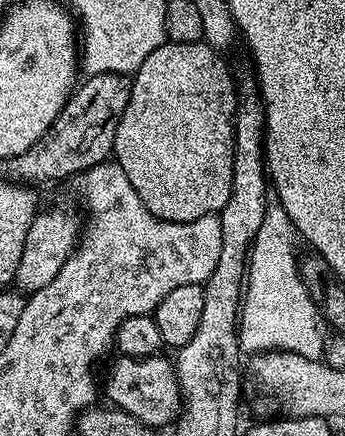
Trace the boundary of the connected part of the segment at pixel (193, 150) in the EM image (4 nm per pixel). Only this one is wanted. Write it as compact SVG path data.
M203 40L195 43L166 41L161 48L149 52L149 56L145 56L145 60L131 78L129 104L125 104L125 112L117 124L113 158L121 168L125 168L125 176L129 180L129 184L133 184L133 192L137 192L137 196L141 196L141 204L145 204L145 208L149 208L149 212L160 218L162 222L192 222L206 214L218 214L221 208L225 208L225 204L229 200L229 192L233 184L237 82L236 79L231 79L231 70L222 57L226 58L216 47Z

